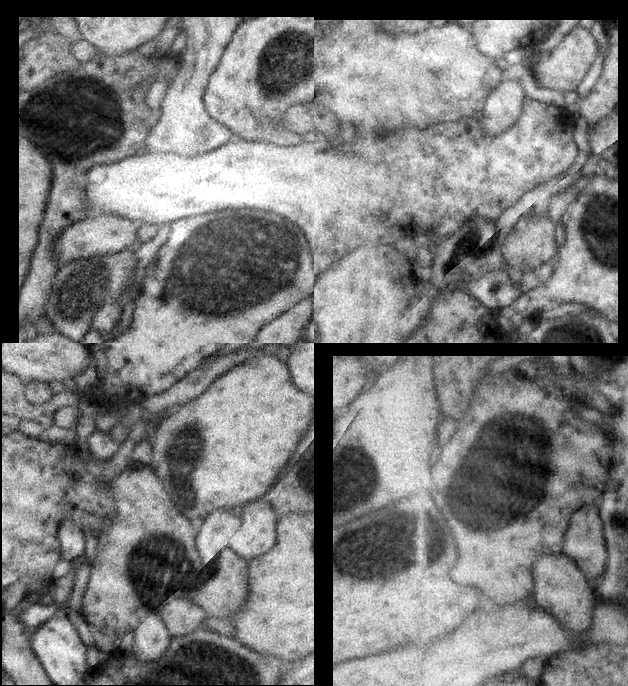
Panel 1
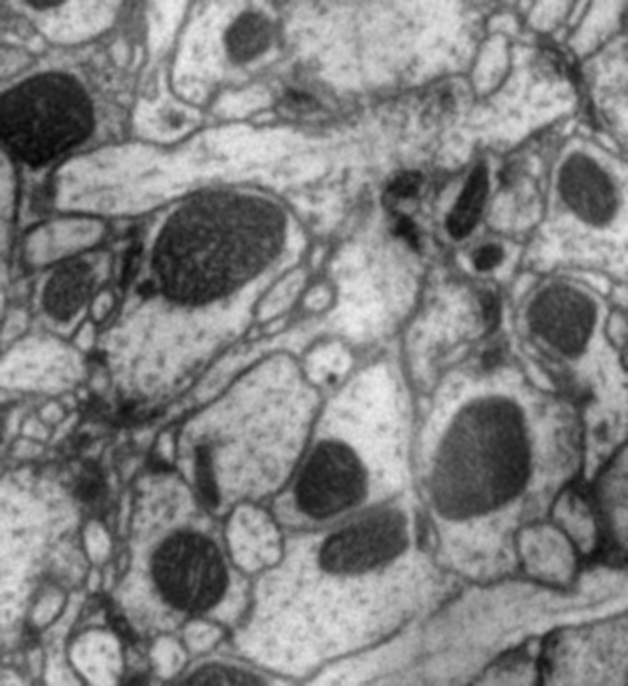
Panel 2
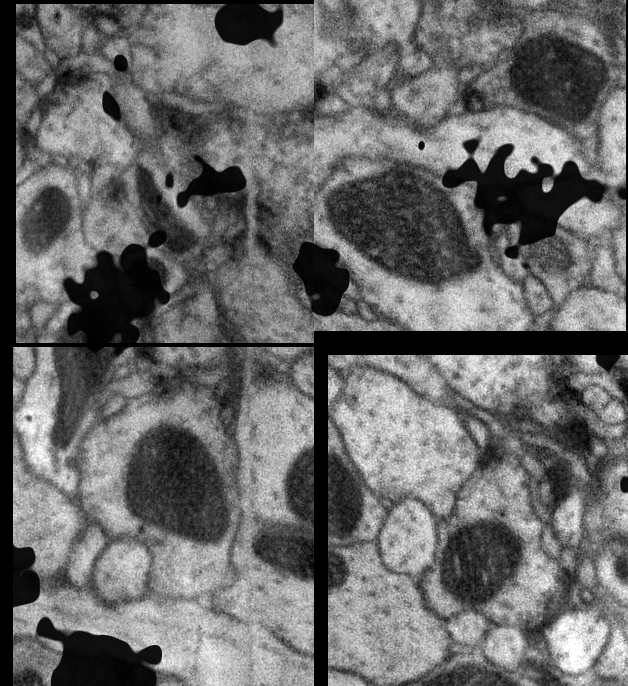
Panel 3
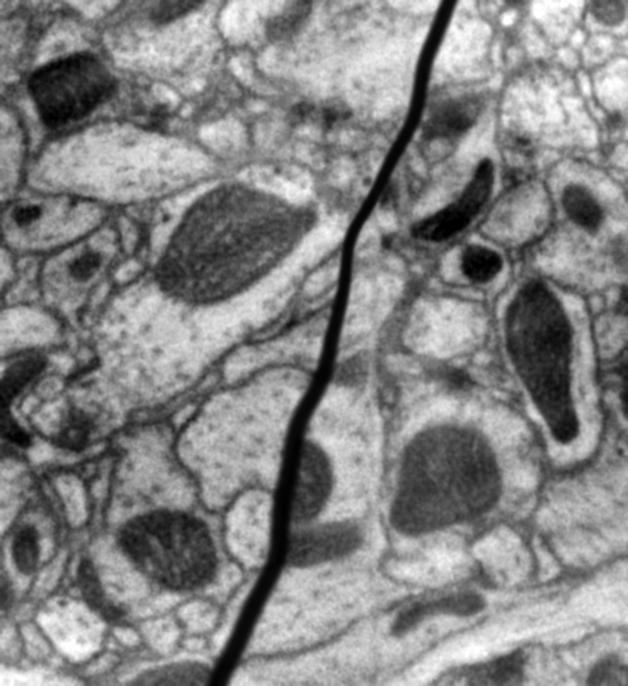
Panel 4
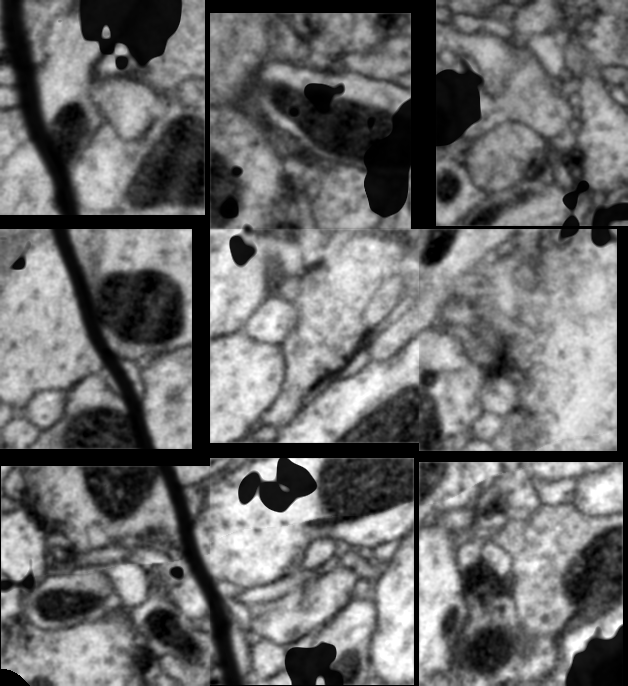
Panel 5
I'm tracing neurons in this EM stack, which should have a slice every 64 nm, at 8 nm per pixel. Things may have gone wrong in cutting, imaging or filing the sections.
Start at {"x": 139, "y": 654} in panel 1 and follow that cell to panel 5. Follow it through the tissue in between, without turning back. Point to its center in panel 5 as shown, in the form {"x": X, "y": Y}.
{"x": 18, "y": 434}

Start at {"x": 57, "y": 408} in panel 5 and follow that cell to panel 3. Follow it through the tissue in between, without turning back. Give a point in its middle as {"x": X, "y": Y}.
{"x": 469, "y": 628}

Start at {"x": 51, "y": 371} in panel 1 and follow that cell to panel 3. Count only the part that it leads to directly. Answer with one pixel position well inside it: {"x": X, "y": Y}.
{"x": 589, "y": 316}

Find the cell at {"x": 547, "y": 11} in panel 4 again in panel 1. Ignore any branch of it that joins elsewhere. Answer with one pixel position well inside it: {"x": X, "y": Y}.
{"x": 564, "y": 71}

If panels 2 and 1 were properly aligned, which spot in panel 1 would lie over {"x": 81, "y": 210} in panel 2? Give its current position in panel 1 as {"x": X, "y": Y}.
{"x": 102, "y": 214}

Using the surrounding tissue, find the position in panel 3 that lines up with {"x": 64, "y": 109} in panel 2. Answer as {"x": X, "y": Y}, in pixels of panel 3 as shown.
{"x": 535, "y": 71}

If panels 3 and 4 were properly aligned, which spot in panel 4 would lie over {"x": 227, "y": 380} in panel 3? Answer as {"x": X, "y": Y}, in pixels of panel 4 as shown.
{"x": 394, "y": 370}

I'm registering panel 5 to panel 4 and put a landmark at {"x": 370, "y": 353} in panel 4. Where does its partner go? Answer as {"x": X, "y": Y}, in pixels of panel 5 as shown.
{"x": 310, "y": 252}

